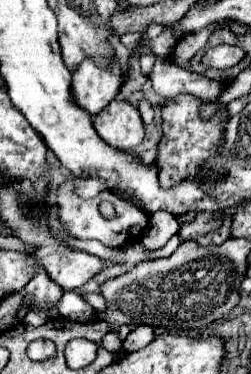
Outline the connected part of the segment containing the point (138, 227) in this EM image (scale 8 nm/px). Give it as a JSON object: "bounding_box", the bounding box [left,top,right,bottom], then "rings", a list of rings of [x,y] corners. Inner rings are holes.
{"bounding_box":[56,181,148,247],"rings":[[[66,181],[58,187],[58,197],[56,197],[56,207],[58,207],[58,219],[60,223],[64,225],[64,229],[76,237],[76,239],[96,239],[108,247],[122,247],[126,243],[132,243],[132,241],[138,241],[144,233],[144,229],[148,227],[148,215],[138,209],[132,201],[128,199],[122,199],[110,191],[104,191],[104,193],[98,193],[94,199],[80,199],[72,193],[72,183]],[[102,201],[110,201],[114,205],[114,217],[112,219],[106,219],[102,217],[102,213],[98,211],[100,203]]]}

